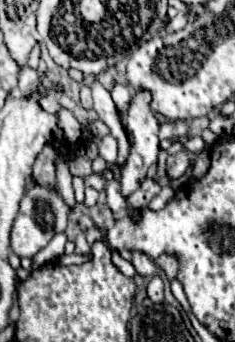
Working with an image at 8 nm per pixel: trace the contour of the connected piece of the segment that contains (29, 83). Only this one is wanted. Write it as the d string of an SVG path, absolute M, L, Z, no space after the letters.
M26 64L26 66L20 70L18 90L20 90L22 94L26 94L26 96L28 96L28 94L32 94L38 86L40 86L40 84L38 84L38 72Z

